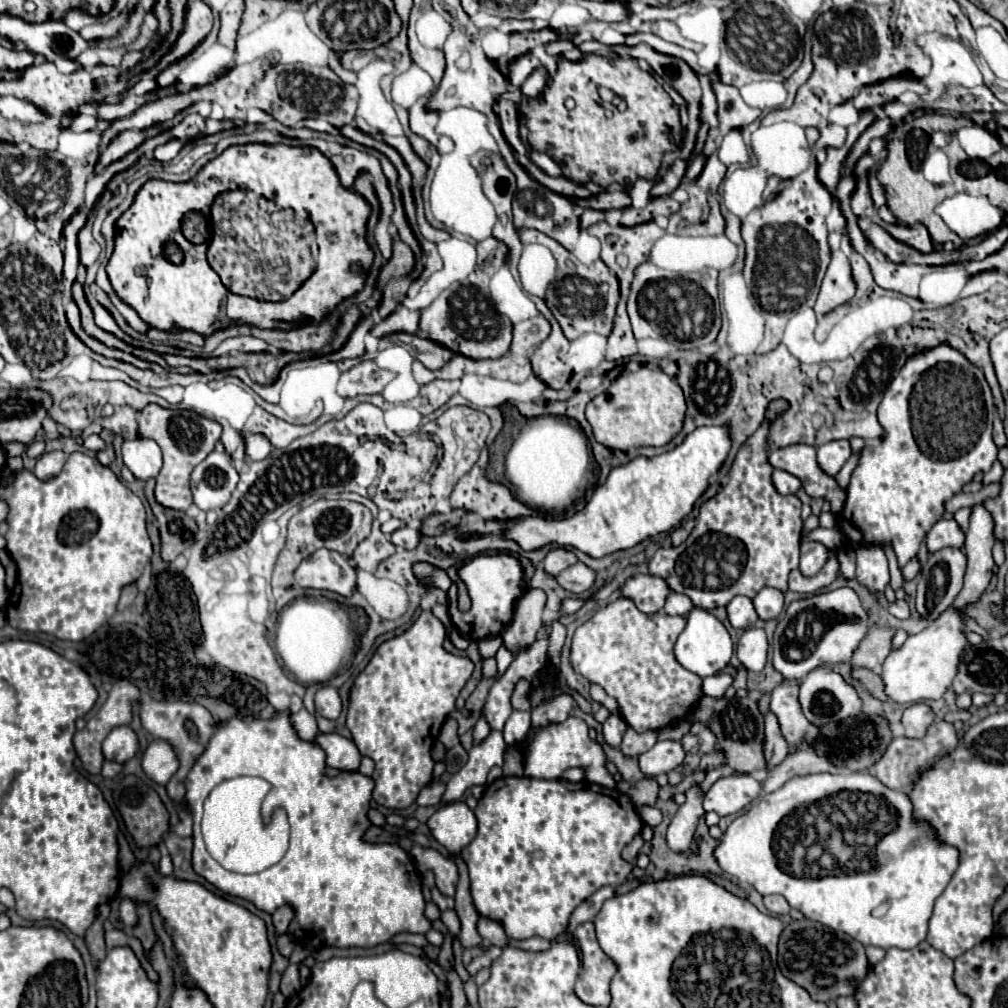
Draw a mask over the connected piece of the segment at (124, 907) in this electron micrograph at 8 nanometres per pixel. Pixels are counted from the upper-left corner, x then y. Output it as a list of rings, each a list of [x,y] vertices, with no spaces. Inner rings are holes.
[[[121,899],[119,914],[125,925],[129,925],[129,927],[137,925],[137,911],[135,911],[135,905],[129,899]]]

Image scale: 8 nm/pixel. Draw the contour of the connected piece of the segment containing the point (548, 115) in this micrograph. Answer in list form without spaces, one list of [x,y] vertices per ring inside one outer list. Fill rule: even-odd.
[[[585,55],[581,61],[567,61],[565,57],[559,57],[557,61],[557,73],[553,77],[547,79],[547,85],[543,89],[543,93],[535,99],[529,99],[529,113],[525,119],[525,125],[529,129],[529,145],[535,151],[541,153],[549,153],[563,169],[563,175],[575,183],[587,183],[593,181],[597,185],[601,185],[603,189],[607,189],[611,183],[617,183],[617,163],[621,165],[623,161],[633,161],[635,167],[639,169],[639,175],[653,175],[653,167],[649,169],[649,165],[653,165],[653,149],[665,149],[665,151],[675,151],[679,149],[681,143],[681,122],[679,111],[673,105],[671,97],[667,95],[667,91],[655,81],[655,77],[651,73],[645,73],[639,69],[637,59],[609,59],[609,57],[601,57],[601,55]],[[599,87],[607,87],[613,93],[617,93],[625,103],[627,109],[619,111],[610,108],[609,114],[605,113],[603,101],[597,89]],[[565,97],[573,97],[575,99],[575,109],[565,109]]]

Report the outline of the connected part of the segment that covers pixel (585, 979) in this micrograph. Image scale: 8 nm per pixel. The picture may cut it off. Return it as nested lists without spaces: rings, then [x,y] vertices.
[[[591,921],[581,923],[577,927],[575,939],[579,941],[581,955],[583,955],[583,967],[575,983],[575,995],[589,1005],[607,1007],[611,1001],[609,981],[617,973],[617,965],[599,947],[597,937],[595,937],[595,927]]]

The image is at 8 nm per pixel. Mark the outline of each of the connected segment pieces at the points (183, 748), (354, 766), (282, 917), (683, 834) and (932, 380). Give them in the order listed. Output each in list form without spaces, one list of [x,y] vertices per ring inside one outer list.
[[[155,699],[153,701],[139,701],[139,715],[141,715],[143,727],[153,737],[159,737],[159,739],[165,739],[165,741],[173,743],[177,753],[179,753],[179,757],[181,757],[179,771],[167,783],[169,797],[179,803],[183,799],[183,793],[185,793],[185,787],[183,787],[185,773],[189,773],[193,761],[203,753],[209,737],[213,735],[215,721],[213,721],[211,713],[203,705],[197,705],[197,703],[191,703],[191,701],[155,701]]]
[[[319,733],[315,737],[315,743],[319,743],[325,749],[329,767],[337,767],[343,771],[357,771],[359,769],[361,753],[353,741],[341,737],[341,735],[335,735],[335,733],[327,733],[327,735]]]
[[[287,905],[279,907],[279,909],[273,913],[273,927],[275,927],[275,935],[277,935],[277,937],[283,935],[283,933],[287,933],[287,927],[289,927],[291,919],[293,919],[293,909],[287,907]]]
[[[695,783],[685,791],[685,803],[679,805],[679,811],[675,813],[669,829],[667,829],[667,845],[675,853],[687,853],[689,845],[695,837],[697,823],[705,815],[703,811],[703,797],[701,785]]]
[[[949,345],[927,349],[917,357],[911,357],[899,375],[889,385],[881,405],[879,421],[885,429],[883,443],[879,447],[865,447],[861,461],[847,487],[847,501],[839,513],[839,527],[847,541],[853,545],[885,545],[891,543],[899,567],[915,557],[919,543],[935,521],[945,513],[945,499],[959,493],[975,473],[985,471],[997,459],[997,445],[991,439],[991,413],[981,385],[981,369],[971,365],[965,355]]]

